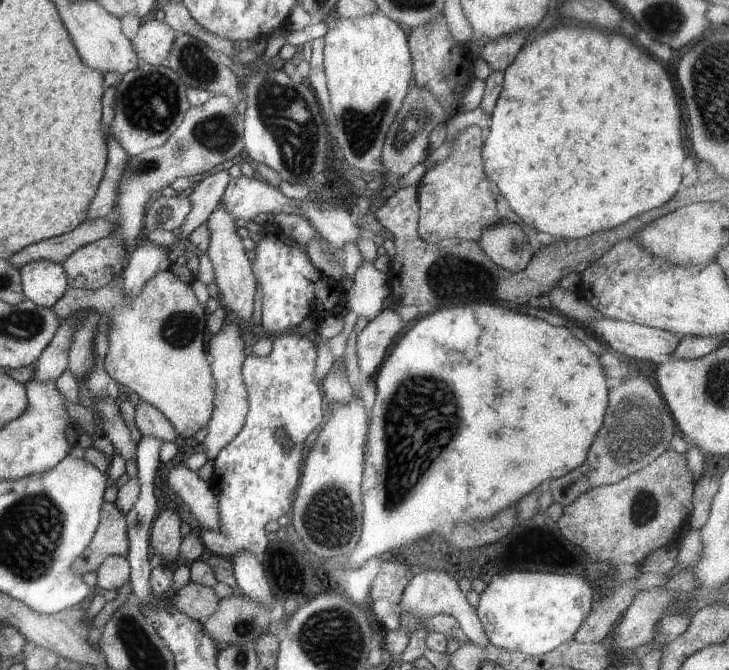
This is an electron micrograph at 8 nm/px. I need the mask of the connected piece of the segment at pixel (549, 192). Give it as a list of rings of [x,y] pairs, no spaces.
[[[560,25],[538,35],[529,46],[523,45],[515,59],[504,71],[501,93],[489,118],[488,134],[485,136],[480,156],[486,180],[494,182],[499,194],[507,201],[509,208],[529,227],[538,232],[549,233],[563,240],[581,239],[594,233],[607,231],[643,212],[662,206],[670,200],[679,188],[682,174],[681,163],[685,160],[681,144],[681,112],[673,84],[665,68],[641,52],[621,32],[599,32],[597,28],[576,28]]]

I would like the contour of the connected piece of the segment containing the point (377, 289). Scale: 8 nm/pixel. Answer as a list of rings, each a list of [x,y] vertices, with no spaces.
[[[362,260],[351,281],[352,286],[346,292],[348,310],[368,322],[383,309],[383,303],[390,295],[386,274],[377,271],[372,263]]]

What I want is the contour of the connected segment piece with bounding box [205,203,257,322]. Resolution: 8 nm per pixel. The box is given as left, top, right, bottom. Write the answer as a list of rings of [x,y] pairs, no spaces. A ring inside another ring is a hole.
[[[218,206],[211,212],[206,226],[209,230],[209,243],[206,249],[206,256],[212,265],[214,275],[213,284],[217,285],[223,301],[223,308],[227,315],[233,320],[249,321],[252,317],[253,299],[256,292],[256,281],[250,270],[250,260],[245,255],[241,240],[235,235],[233,219],[225,210]]]

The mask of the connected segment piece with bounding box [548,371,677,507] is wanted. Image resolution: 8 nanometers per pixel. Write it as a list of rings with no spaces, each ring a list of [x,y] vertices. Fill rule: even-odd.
[[[634,371],[624,376],[619,386],[608,392],[602,426],[595,434],[583,463],[549,482],[548,491],[553,502],[565,507],[588,489],[614,484],[640,470],[669,448],[668,443],[676,433],[674,421],[657,390]]]

